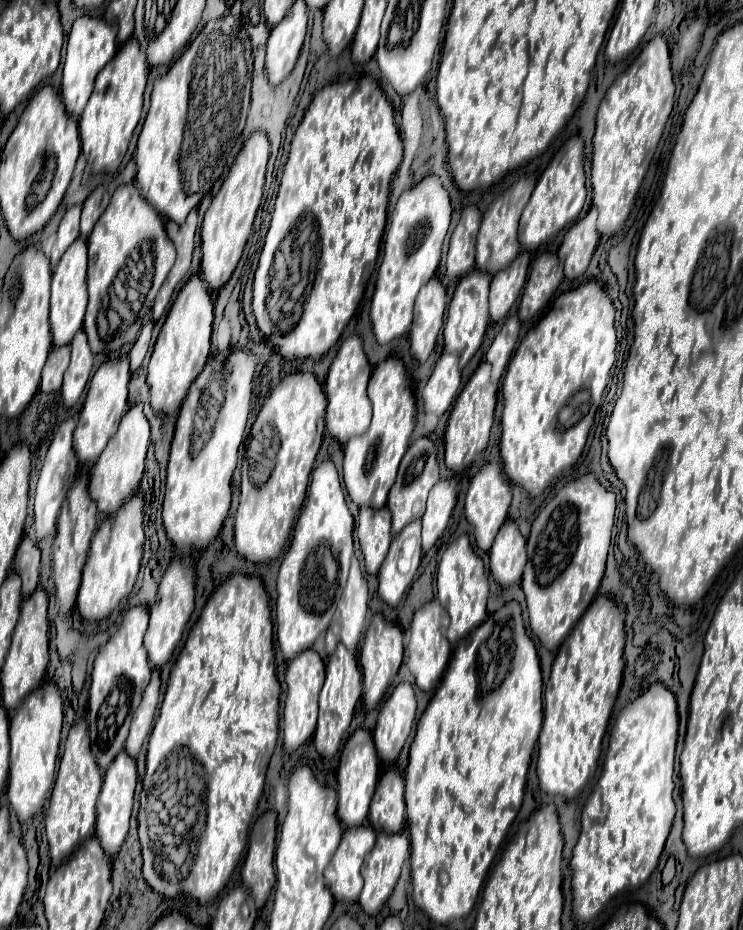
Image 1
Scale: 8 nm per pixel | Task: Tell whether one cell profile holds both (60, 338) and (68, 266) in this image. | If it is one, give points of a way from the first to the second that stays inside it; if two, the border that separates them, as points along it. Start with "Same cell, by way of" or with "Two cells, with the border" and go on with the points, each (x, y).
Same cell, by way of (65, 302)

